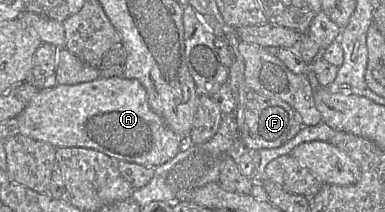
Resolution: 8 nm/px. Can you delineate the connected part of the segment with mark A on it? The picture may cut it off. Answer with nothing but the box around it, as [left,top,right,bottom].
[16,76,183,168]

